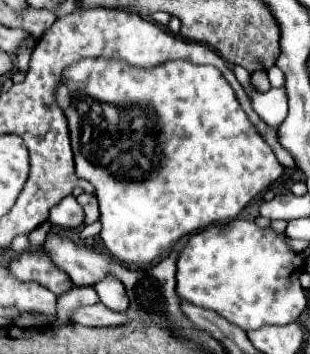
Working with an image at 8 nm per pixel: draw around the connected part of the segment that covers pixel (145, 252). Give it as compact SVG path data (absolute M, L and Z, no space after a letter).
M82 59L74 63L72 67L66 69L62 85L56 89L56 99L60 101L60 109L68 117L68 127L70 127L70 139L72 139L72 149L74 149L74 161L76 161L76 175L80 179L86 179L94 185L96 197L100 203L100 239L104 247L110 251L114 259L118 259L122 265L128 267L142 267L142 265L152 265L164 251L170 251L174 243L178 243L182 237L196 233L204 227L216 225L216 223L226 223L238 217L238 213L260 193L264 191L270 183L280 179L284 175L284 167L278 163L276 155L272 153L272 147L260 137L258 129L248 121L248 115L240 109L240 103L234 95L234 89L228 85L228 81L222 77L216 67L200 67L188 61L168 61L158 67L150 69L138 69L130 67L122 61L112 61L112 59Z

